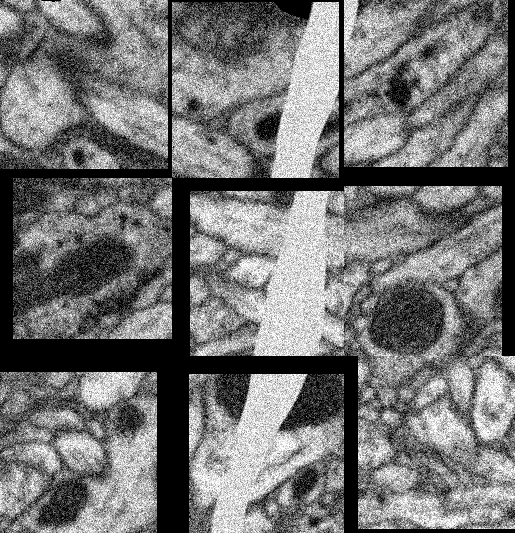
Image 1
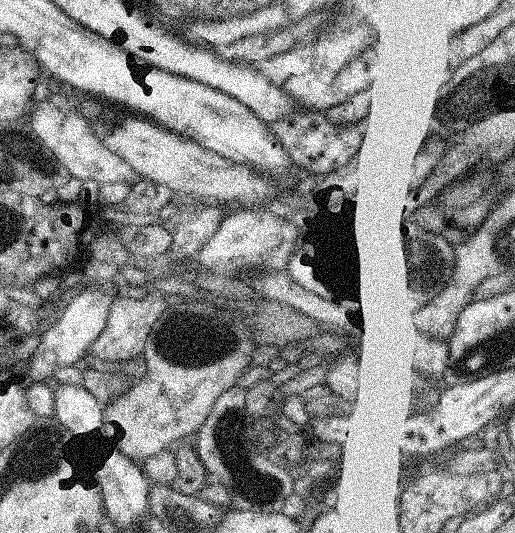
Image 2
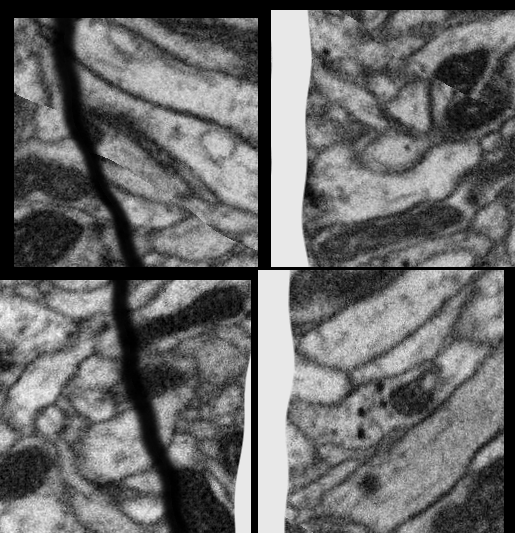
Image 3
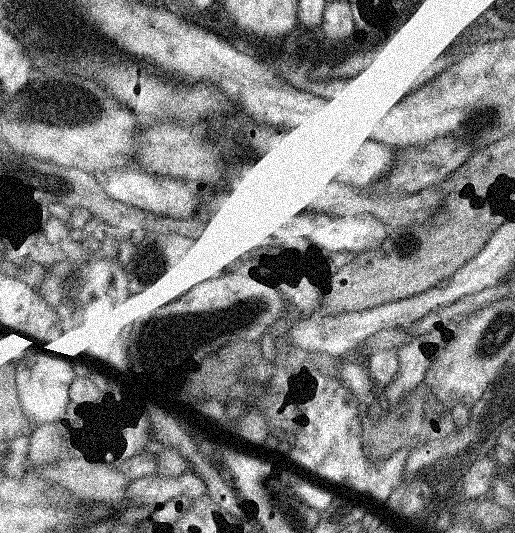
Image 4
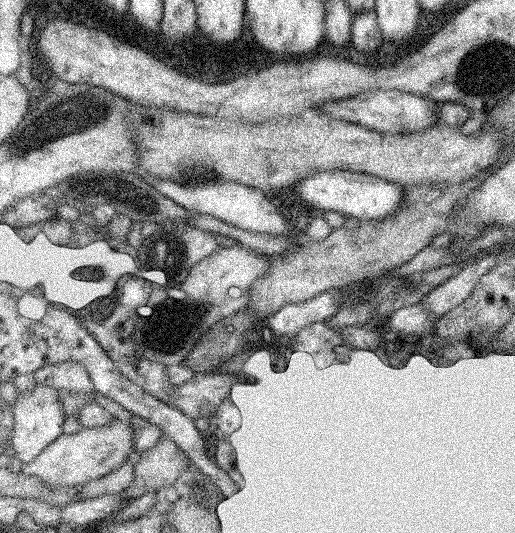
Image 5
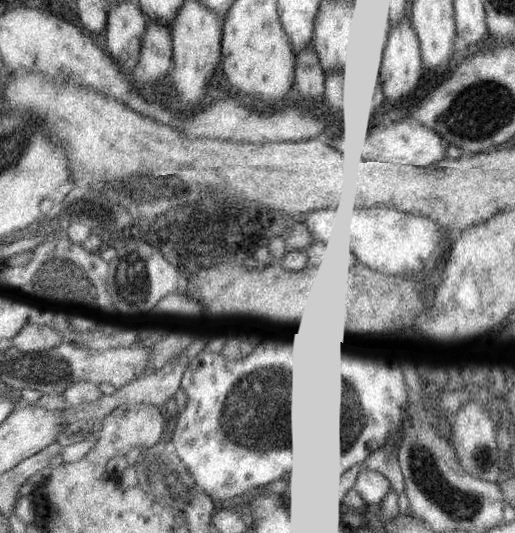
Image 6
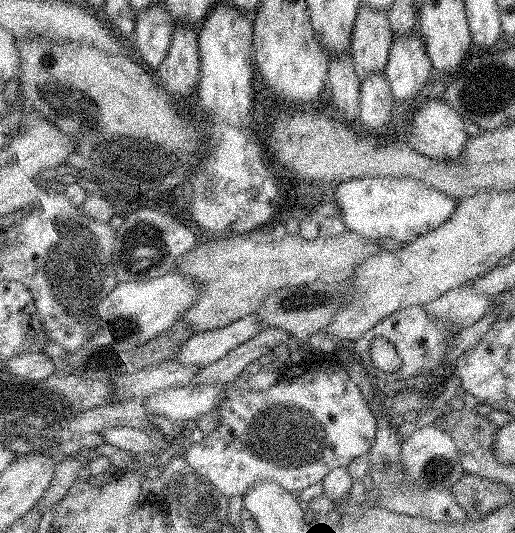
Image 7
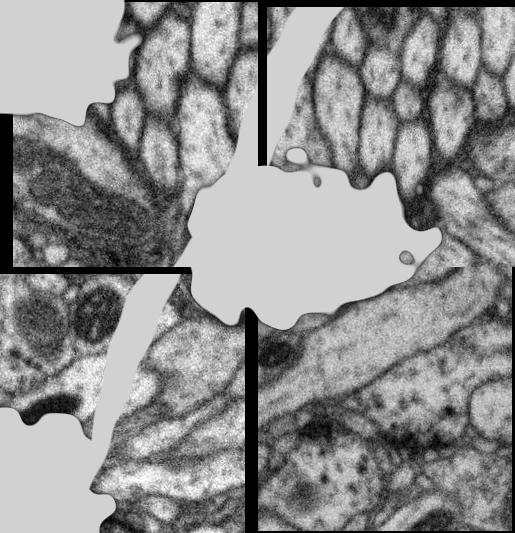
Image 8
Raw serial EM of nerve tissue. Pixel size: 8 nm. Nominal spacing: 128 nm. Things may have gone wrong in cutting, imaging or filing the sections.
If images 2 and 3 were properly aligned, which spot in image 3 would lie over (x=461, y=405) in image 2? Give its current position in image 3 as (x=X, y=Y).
(x=440, y=172)

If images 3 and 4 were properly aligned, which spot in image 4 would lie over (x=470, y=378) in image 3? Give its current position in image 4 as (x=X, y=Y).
(x=492, y=141)

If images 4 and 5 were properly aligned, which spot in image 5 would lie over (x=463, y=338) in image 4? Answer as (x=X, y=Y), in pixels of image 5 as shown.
(x=465, y=294)

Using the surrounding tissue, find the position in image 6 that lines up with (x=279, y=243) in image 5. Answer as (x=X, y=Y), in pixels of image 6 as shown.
(x=241, y=275)

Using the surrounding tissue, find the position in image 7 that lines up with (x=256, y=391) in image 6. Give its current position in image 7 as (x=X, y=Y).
(x=266, y=417)

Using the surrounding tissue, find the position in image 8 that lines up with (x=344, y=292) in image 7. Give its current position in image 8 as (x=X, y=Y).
(x=337, y=343)

